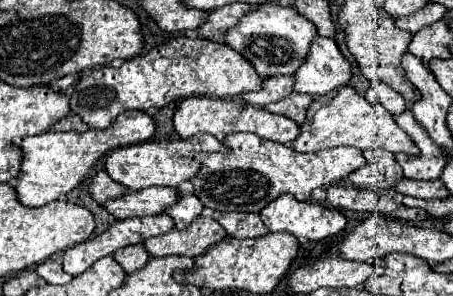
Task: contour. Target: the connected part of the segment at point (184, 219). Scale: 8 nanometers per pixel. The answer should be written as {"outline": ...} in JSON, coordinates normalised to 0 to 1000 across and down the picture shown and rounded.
{"outline":[[[404,639],[395,686],[386,686],[382,699],[369,706],[369,720],[386,740],[391,774],[413,774],[413,760],[435,726],[444,726],[444,713],[448,713],[448,686],[439,686],[439,672],[417,639]]]}

